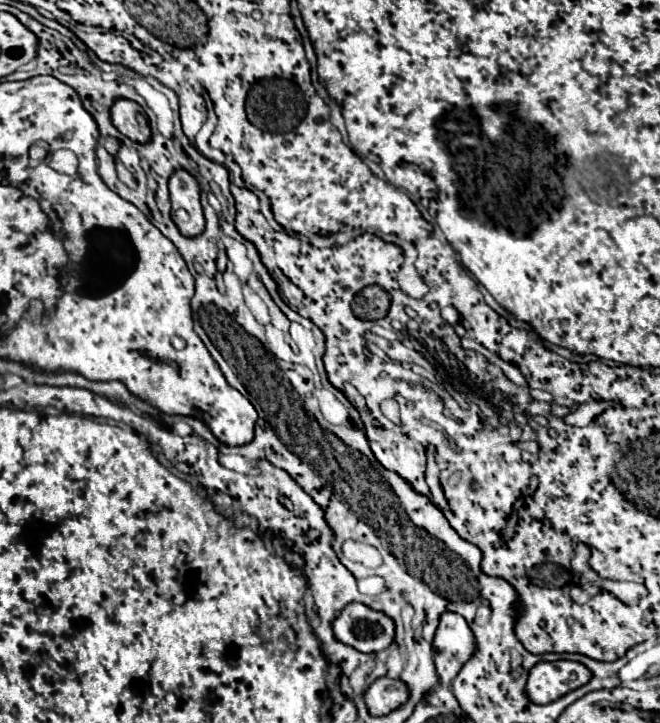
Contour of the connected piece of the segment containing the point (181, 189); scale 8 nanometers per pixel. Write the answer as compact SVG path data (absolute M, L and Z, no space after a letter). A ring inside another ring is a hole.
M177 168L169 178L171 192L171 218L185 236L197 236L205 228L201 208L201 186L199 180L183 168Z

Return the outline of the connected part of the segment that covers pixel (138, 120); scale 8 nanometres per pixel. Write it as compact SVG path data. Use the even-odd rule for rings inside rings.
M119 98L111 106L111 120L113 120L113 126L127 138L135 142L149 142L149 136L151 136L149 122L143 108L137 102Z

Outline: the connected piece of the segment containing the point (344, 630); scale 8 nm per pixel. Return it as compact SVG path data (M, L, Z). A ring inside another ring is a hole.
M347 604L339 618L333 620L333 634L339 642L359 650L359 652L381 652L389 648L395 640L393 620L365 604Z

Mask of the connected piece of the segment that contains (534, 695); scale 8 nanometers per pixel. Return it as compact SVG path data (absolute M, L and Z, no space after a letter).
M539 662L533 666L529 674L527 696L535 704L549 704L565 696L567 692L581 688L589 680L591 672L579 662Z

